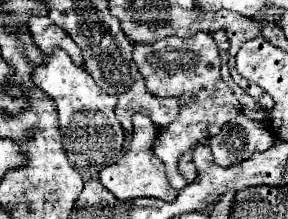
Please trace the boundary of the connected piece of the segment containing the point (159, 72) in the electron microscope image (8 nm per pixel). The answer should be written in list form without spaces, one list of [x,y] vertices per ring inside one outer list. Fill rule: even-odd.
[[[196,33],[194,37],[164,37],[154,45],[134,45],[134,61],[146,79],[148,91],[170,97],[176,95],[182,99],[180,117],[176,117],[168,129],[156,139],[154,153],[166,165],[166,175],[170,185],[180,191],[186,187],[186,179],[178,169],[180,157],[204,137],[214,137],[220,129],[236,119],[242,113],[240,101],[230,93],[228,85],[220,77],[220,57],[218,47],[210,33]]]

